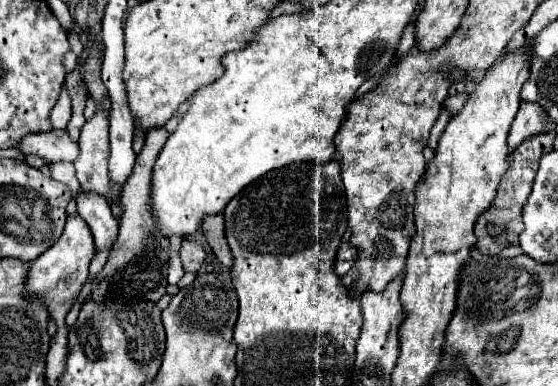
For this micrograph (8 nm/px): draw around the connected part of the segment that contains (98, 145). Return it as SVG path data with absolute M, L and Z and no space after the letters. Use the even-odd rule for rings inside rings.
M99 109L85 121L79 135L79 147L81 153L75 159L75 169L81 189L109 196L109 115L105 111Z

